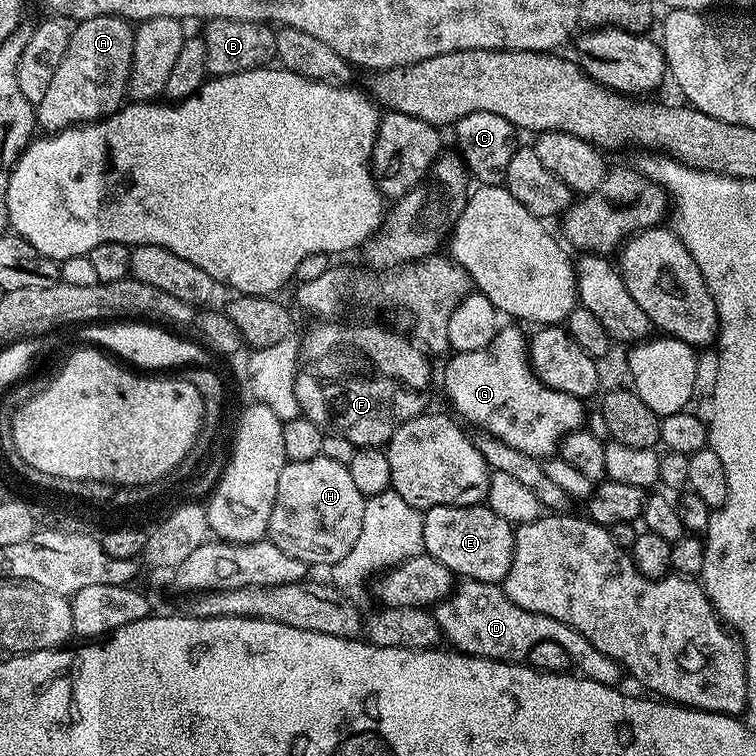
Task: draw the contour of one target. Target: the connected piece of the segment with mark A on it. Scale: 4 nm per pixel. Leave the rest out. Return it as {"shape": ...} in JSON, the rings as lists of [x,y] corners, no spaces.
{"shape":[[[104,15],[81,19],[71,29],[66,46],[66,54],[62,54],[62,62],[58,62],[58,70],[54,70],[54,78],[42,102],[35,105],[36,122],[41,129],[69,130],[77,126],[89,126],[103,122],[115,112],[120,111],[126,100],[128,88],[128,71],[132,61],[133,29],[128,29],[129,21],[123,20],[123,15]]]}

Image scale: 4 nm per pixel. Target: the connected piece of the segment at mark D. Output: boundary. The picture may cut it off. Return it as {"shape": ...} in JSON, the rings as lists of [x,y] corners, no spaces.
{"shape":[[[461,579],[454,595],[435,605],[434,615],[443,635],[452,639],[455,651],[466,656],[483,656],[485,660],[527,661],[530,650],[538,642],[558,642],[566,654],[578,665],[579,675],[585,680],[619,685],[622,677],[620,663],[598,650],[589,640],[582,638],[578,630],[558,622],[558,618],[546,618],[546,614],[534,614],[522,610],[504,592],[500,584],[487,584],[477,580]]]}

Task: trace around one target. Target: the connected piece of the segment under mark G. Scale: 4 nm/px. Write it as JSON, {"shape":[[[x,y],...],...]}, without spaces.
{"shape":[[[501,327],[482,350],[458,352],[448,357],[444,392],[456,407],[455,415],[461,421],[469,420],[485,428],[491,439],[501,440],[522,455],[539,461],[555,457],[560,444],[572,432],[585,427],[585,401],[551,388],[536,376],[530,359],[530,340],[527,335],[524,337],[522,329]]]}

